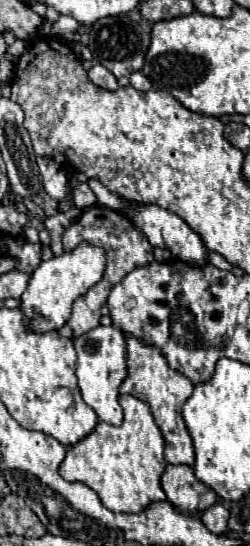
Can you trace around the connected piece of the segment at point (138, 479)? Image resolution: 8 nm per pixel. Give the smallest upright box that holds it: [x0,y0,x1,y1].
[60,395,168,513]

